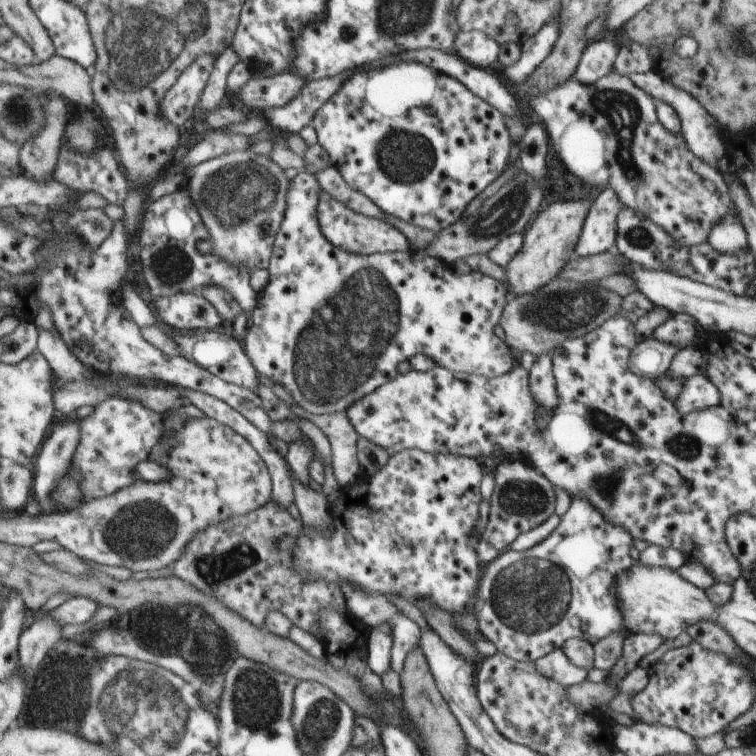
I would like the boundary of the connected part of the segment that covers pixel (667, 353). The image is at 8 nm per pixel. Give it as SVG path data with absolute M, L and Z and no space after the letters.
M651 337L643 338L631 352L628 368L638 377L655 381L666 372L673 355L679 350L678 346L679 344L662 343Z

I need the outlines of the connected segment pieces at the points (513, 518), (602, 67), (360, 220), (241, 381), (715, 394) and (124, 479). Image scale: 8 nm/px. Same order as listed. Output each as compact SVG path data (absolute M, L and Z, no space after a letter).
M516 459L505 461L497 466L492 479L494 485L488 500L488 519L476 546L481 564L491 562L499 553L508 550L510 544L521 533L539 526L554 512L555 497L552 484L531 464Z
M601 38L588 42L571 77L583 86L593 84L598 78L611 72L616 54L617 48L609 40Z
M323 189L319 190L319 206L316 208L316 219L324 236L341 250L358 255L374 253L409 251L410 243L405 236L392 225L378 218L369 218L364 214L348 209L342 202L332 199Z
M168 329L168 333L180 344L182 348L181 355L193 362L197 362L197 364L207 368L213 374L220 376L221 380L249 390L253 390L253 386L259 384L257 381L258 374L253 368L251 361L228 331L177 332Z
M697 373L683 380L674 400L676 411L684 415L716 407L720 404L720 393L705 374Z
M115 396L105 402L94 406L93 412L81 420L82 437L73 464L81 470L79 474L85 480L85 494L89 494L89 500L99 499L113 494L125 487L130 487L136 478L136 466L150 458L152 450L160 443L165 436L166 420L161 417L160 412L147 408L136 401L116 398Z

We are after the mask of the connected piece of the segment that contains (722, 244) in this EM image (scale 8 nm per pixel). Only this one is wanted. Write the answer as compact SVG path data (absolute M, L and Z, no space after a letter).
M725 215L708 232L706 240L717 252L734 253L745 249L746 234L739 219L733 215Z

